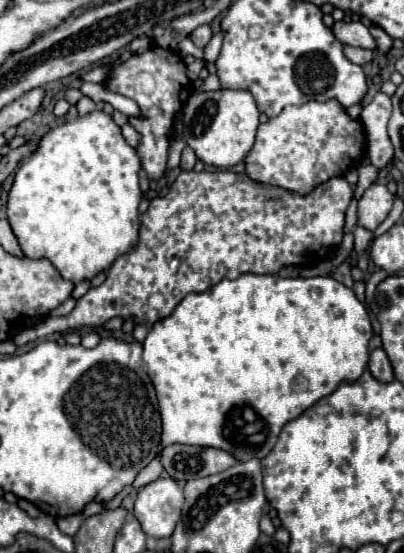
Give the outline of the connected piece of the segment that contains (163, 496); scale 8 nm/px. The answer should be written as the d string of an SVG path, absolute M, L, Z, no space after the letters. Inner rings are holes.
M160 477L152 483L148 483L146 487L140 489L138 497L136 497L136 503L134 503L134 517L140 521L142 525L142 531L150 537L170 537L174 527L176 527L176 521L180 519L180 509L184 505L184 491L182 487L172 479L172 477Z

